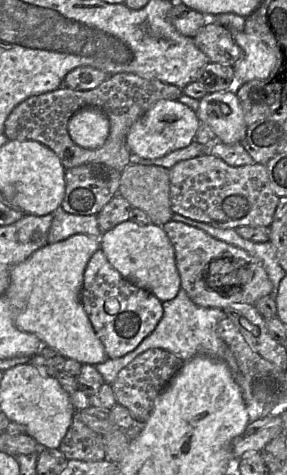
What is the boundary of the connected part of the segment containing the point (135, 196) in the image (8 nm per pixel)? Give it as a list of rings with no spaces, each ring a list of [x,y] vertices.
[[[128,164],[121,173],[118,193],[133,208],[147,213],[152,224],[163,226],[172,218],[170,204],[170,174],[167,168],[155,165]]]

